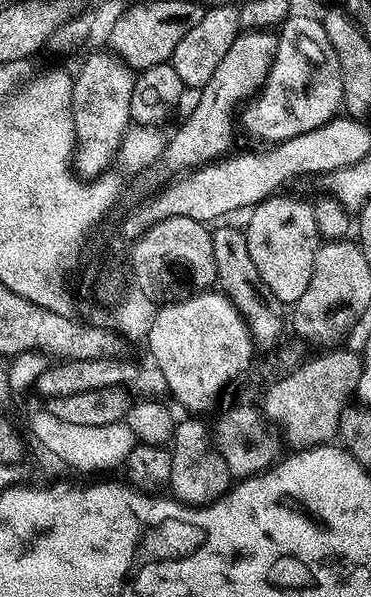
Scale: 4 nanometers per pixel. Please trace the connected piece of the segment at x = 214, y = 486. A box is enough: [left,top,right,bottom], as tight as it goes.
[168,416,232,505]

